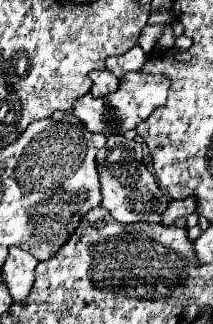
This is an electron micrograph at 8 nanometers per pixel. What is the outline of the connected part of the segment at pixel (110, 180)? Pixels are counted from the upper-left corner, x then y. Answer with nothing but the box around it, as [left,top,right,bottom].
[96,134,170,222]

